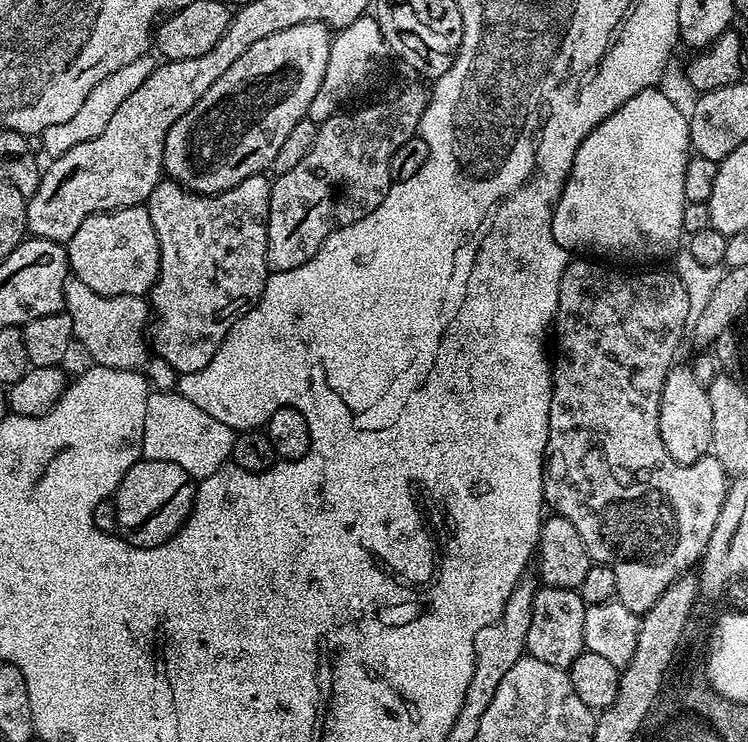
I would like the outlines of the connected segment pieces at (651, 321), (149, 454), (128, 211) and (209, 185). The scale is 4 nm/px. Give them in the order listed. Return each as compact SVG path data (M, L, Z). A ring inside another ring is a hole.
M572 258L569 259L566 270L562 274L562 282L560 283L560 297L558 298L558 310L556 311L556 319L554 321L554 344L556 340L556 352L554 348L554 359L551 361L552 366L552 397L550 398L550 422L548 423L548 445L544 451L544 503L555 515L566 518L566 522L571 522L574 530L578 530L578 534L582 534L582 542L586 542L586 550L592 555L593 561L598 564L610 566L610 570L614 570L614 578L618 581L616 587L616 599L622 606L626 606L626 610L643 614L650 610L650 606L654 606L654 602L658 602L658 598L662 598L662 594L668 589L675 580L685 575L690 569L693 569L704 555L706 546L710 542L710 534L714 534L714 522L718 522L718 514L722 514L722 502L728 493L728 485L730 483L729 473L725 472L722 462L718 462L718 458L714 455L706 455L698 462L693 464L679 464L674 462L674 458L670 458L670 450L666 450L666 446L662 446L662 434L658 430L658 414L660 413L660 395L662 394L662 386L666 382L668 372L674 367L672 360L676 356L676 351L680 348L680 339L684 336L684 327L689 327L690 317L693 315L694 309L687 298L686 289L682 286L675 271L668 272L619 272L619 267L609 266L604 262L597 262L592 258Z
M149 391L142 435L143 459L174 462L174 466L182 466L193 480L203 482L229 463L236 438L233 428L218 422L218 418L210 418L206 410L198 410L198 406L181 396L179 391Z
M144 206L99 212L86 218L66 241L66 251L71 275L86 282L96 294L147 297L158 278L158 234L154 234L154 222L150 222L150 214Z
M302 22L254 42L210 90L170 126L164 143L164 172L189 192L197 192L200 196L217 196L246 178L267 173L282 142L286 142L286 134L308 115L310 102L326 74L326 62L330 62L332 37L327 24Z

